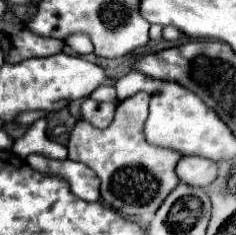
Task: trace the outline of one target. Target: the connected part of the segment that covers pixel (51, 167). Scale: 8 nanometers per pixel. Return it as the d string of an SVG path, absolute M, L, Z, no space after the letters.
M30 154L25 162L40 174L52 174L68 180L74 196L82 200L98 200L100 198L100 178L88 166L72 162L72 160L52 160L42 154Z

